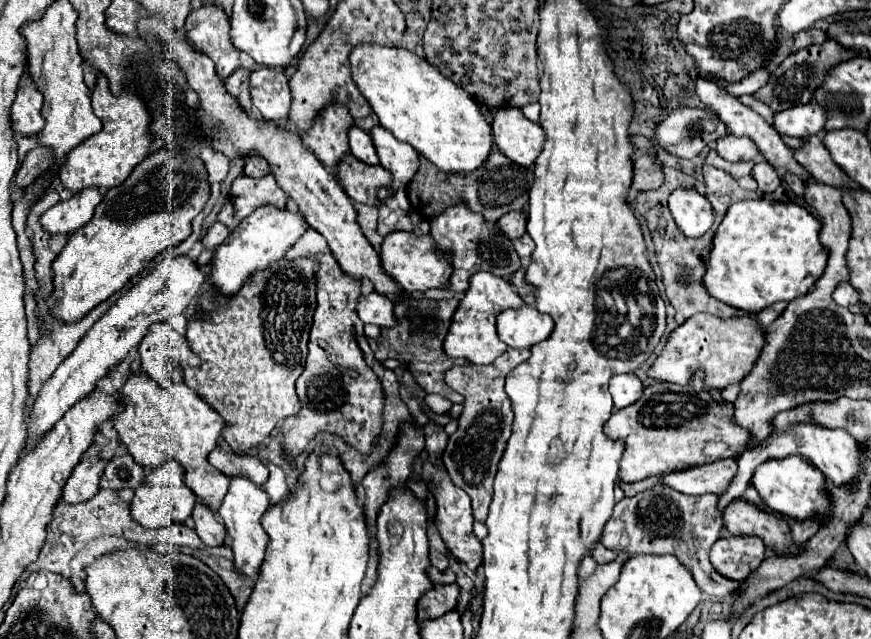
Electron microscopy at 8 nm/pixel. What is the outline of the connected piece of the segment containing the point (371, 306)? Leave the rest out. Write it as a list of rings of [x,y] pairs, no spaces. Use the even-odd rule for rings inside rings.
[[[372,292],[368,296],[360,296],[356,310],[358,310],[358,316],[364,324],[376,324],[380,328],[396,326],[394,304],[378,292]]]

